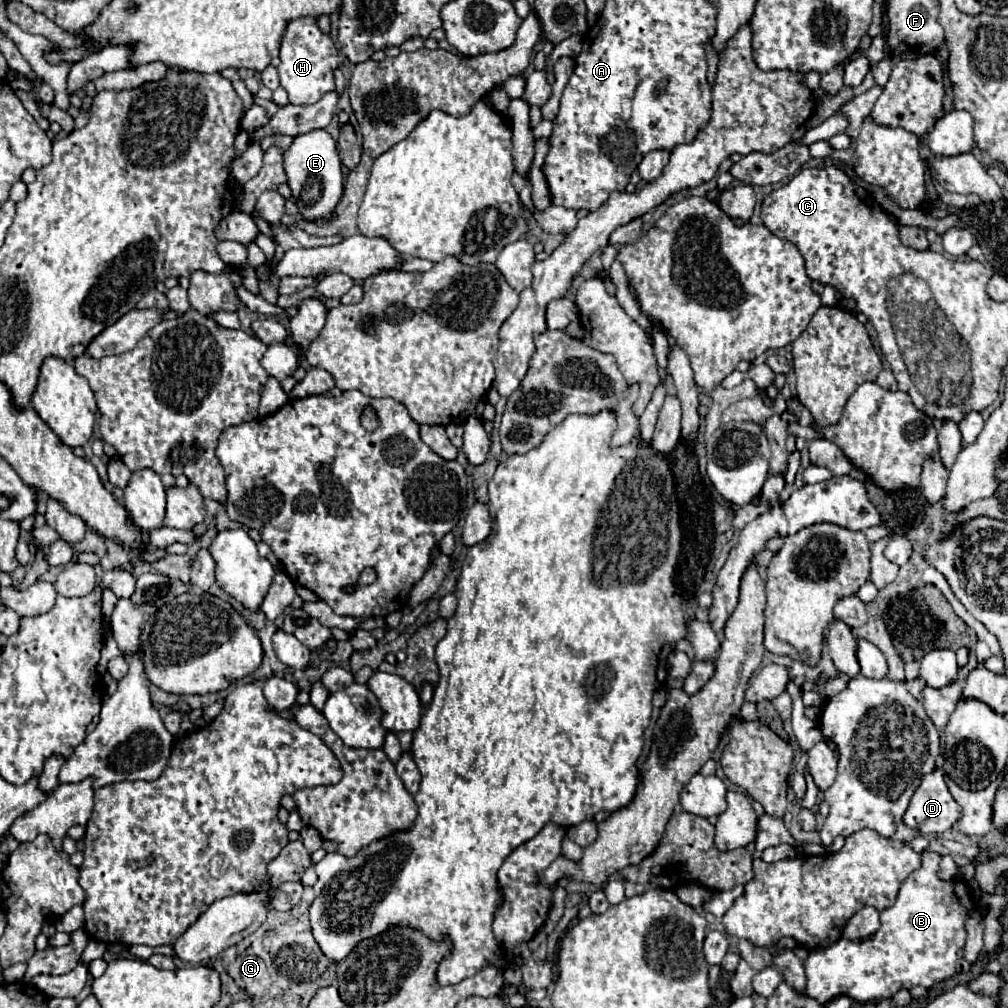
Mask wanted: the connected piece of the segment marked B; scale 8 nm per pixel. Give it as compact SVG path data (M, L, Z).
M931 850L921 852L921 866L903 882L895 904L880 912L881 928L865 940L841 938L835 944L809 952L805 960L807 990L805 994L821 1006L845 994L859 1004L879 1004L901 988L931 988L955 974L955 964L963 958L967 940L965 918L975 906L969 884L961 878L945 882L937 876L941 856Z

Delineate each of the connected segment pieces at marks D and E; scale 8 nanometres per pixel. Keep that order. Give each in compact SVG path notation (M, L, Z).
M933 770L927 774L903 816L903 822L909 828L919 830L923 836L941 834L961 818L959 804L949 794L943 776L943 770Z
M323 128L311 130L307 134L299 134L293 138L291 146L285 150L285 172L287 184L297 198L299 212L307 218L331 218L335 206L341 200L343 192L343 174L341 174L341 160L337 152L337 144L331 134Z

